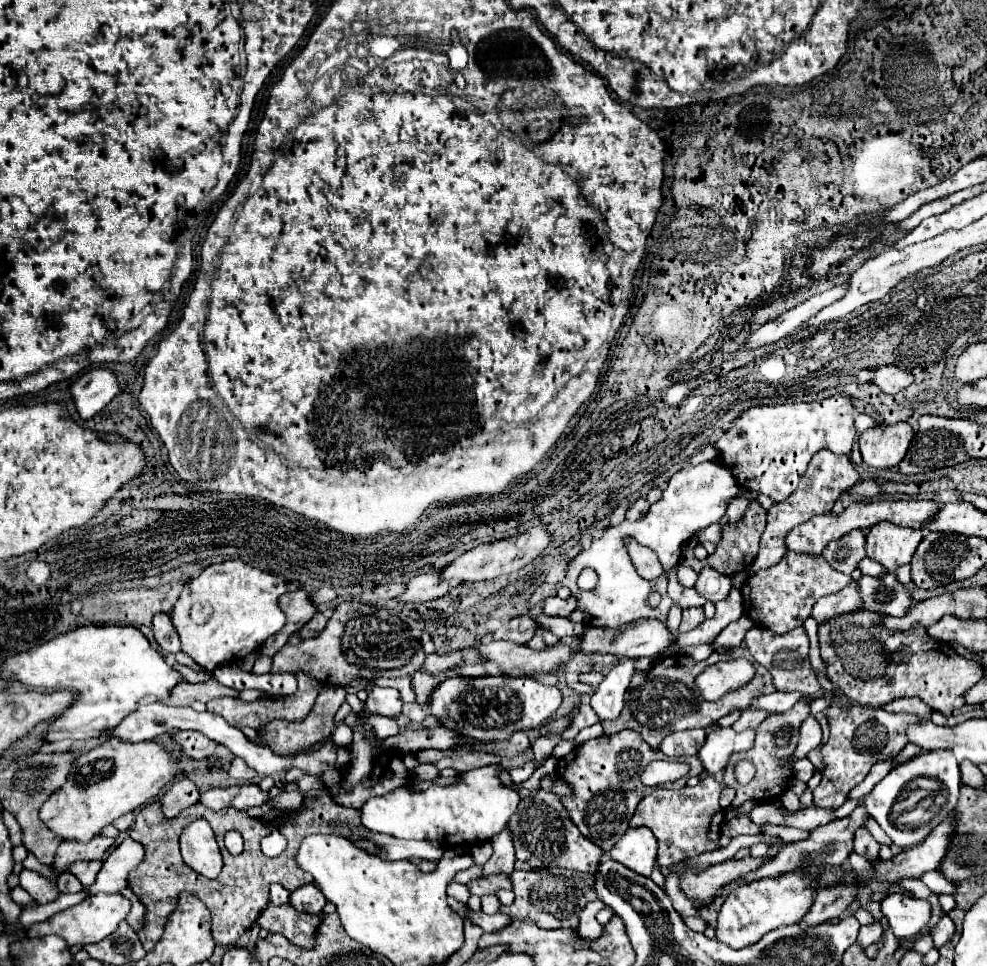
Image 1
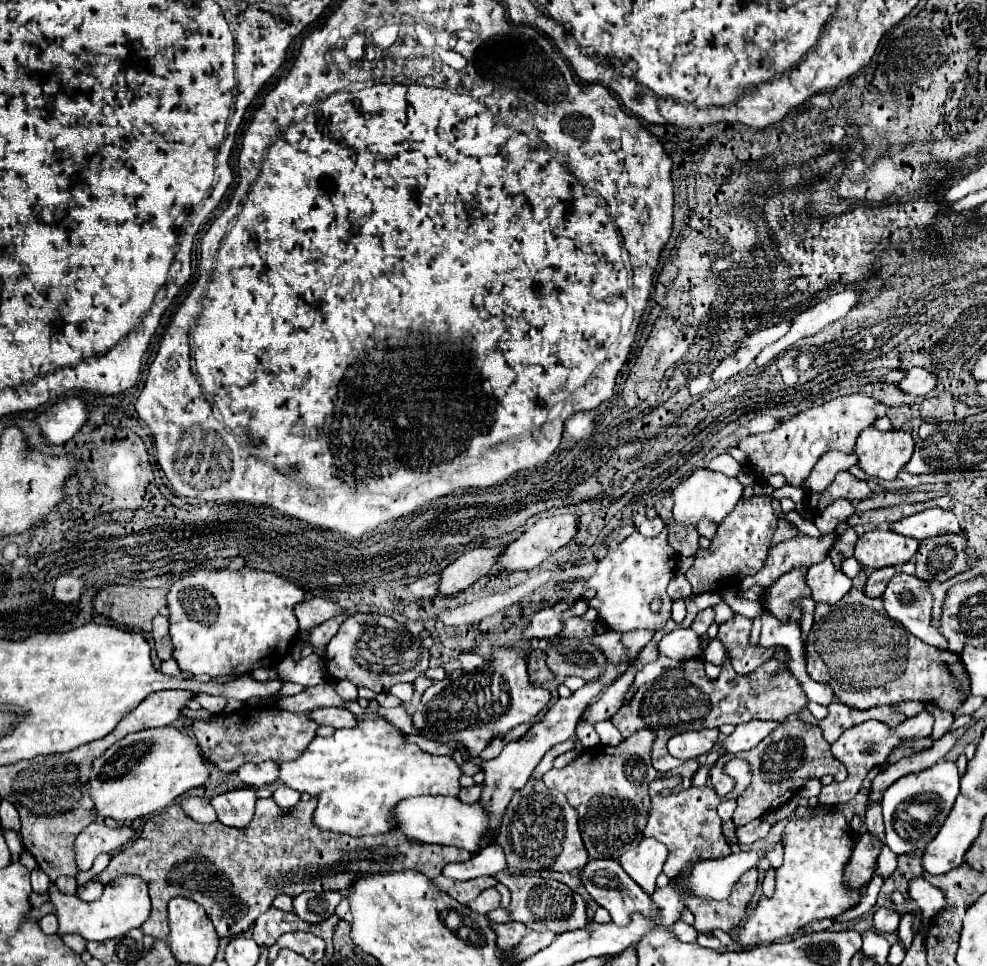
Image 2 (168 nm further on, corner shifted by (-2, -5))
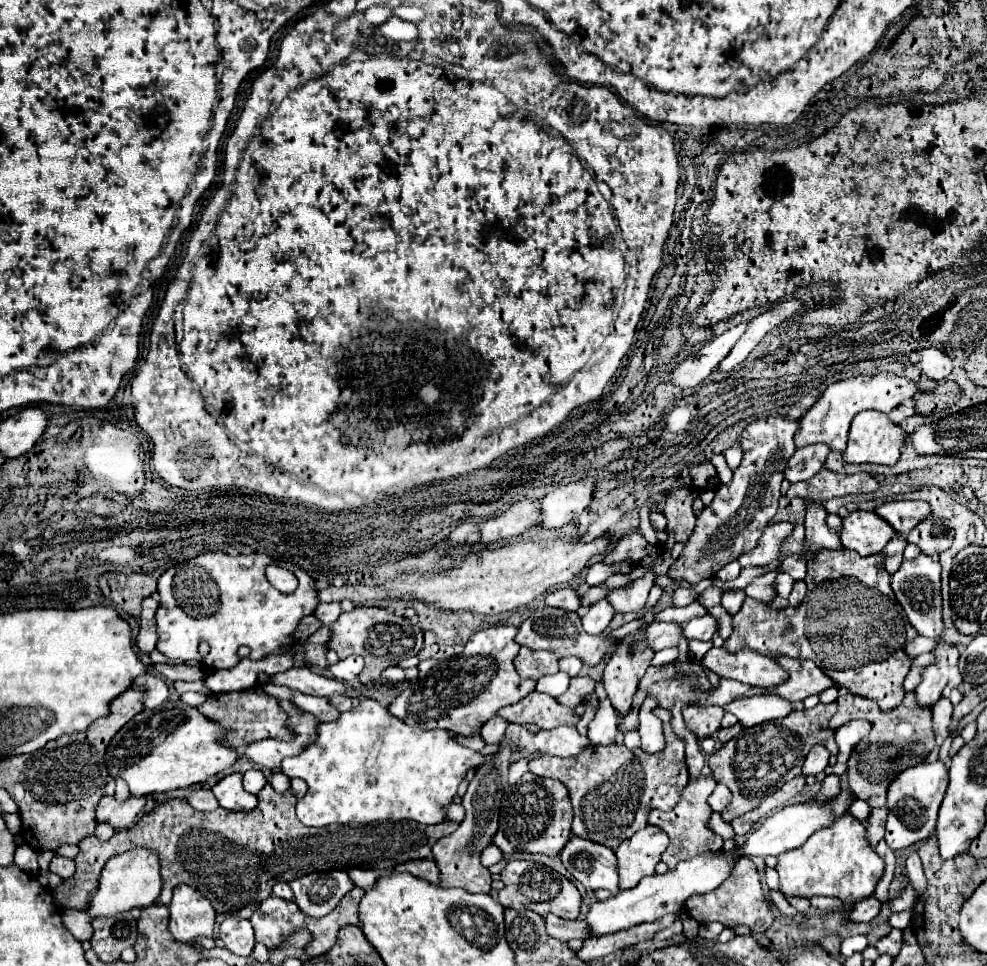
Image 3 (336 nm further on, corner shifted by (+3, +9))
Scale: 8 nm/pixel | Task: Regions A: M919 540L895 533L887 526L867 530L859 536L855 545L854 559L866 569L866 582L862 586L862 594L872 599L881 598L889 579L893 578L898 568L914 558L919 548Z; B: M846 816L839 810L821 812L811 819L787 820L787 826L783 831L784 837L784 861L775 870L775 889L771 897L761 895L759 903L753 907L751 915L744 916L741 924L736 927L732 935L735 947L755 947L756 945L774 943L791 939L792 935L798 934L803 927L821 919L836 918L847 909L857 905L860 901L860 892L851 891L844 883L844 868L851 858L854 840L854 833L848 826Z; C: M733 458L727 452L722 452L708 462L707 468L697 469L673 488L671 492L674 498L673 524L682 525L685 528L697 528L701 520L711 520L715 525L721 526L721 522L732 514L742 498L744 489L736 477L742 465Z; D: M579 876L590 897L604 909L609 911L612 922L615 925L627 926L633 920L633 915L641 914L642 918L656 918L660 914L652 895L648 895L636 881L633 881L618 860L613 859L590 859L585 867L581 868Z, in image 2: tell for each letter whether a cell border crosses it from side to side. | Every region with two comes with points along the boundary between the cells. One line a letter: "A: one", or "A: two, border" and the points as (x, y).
A: two, border (897, 568), (895, 566), (884, 566), (866, 569)
B: one
C: two, border (706, 468), (721, 472), (735, 476)
D: one

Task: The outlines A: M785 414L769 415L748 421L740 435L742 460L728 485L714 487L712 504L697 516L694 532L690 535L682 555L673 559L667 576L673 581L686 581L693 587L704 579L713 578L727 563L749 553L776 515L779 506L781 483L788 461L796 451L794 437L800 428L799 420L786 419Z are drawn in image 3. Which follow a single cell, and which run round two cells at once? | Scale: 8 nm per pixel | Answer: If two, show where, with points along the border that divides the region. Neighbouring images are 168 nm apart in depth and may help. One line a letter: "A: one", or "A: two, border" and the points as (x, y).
A: one

